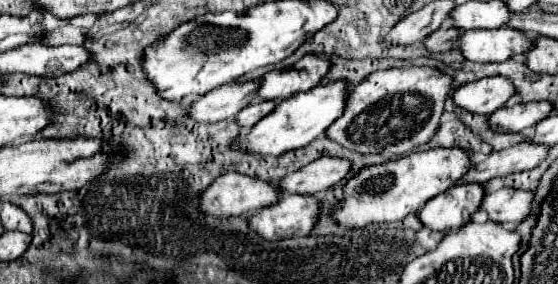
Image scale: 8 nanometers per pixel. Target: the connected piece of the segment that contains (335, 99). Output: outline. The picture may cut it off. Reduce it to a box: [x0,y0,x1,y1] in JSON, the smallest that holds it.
[232,82,348,156]

